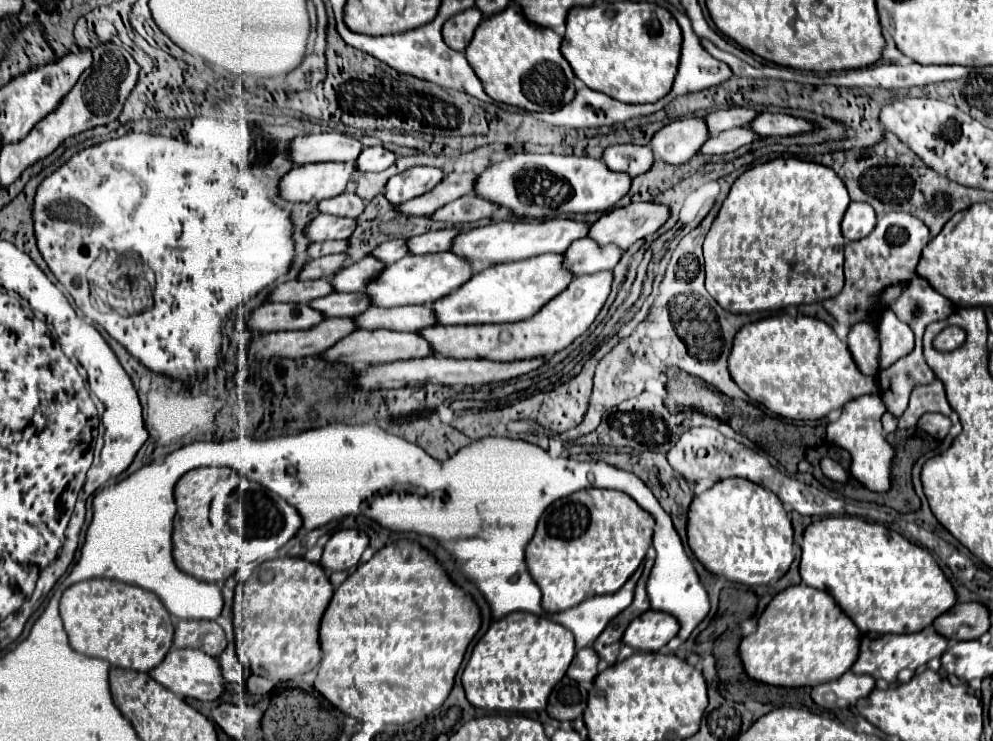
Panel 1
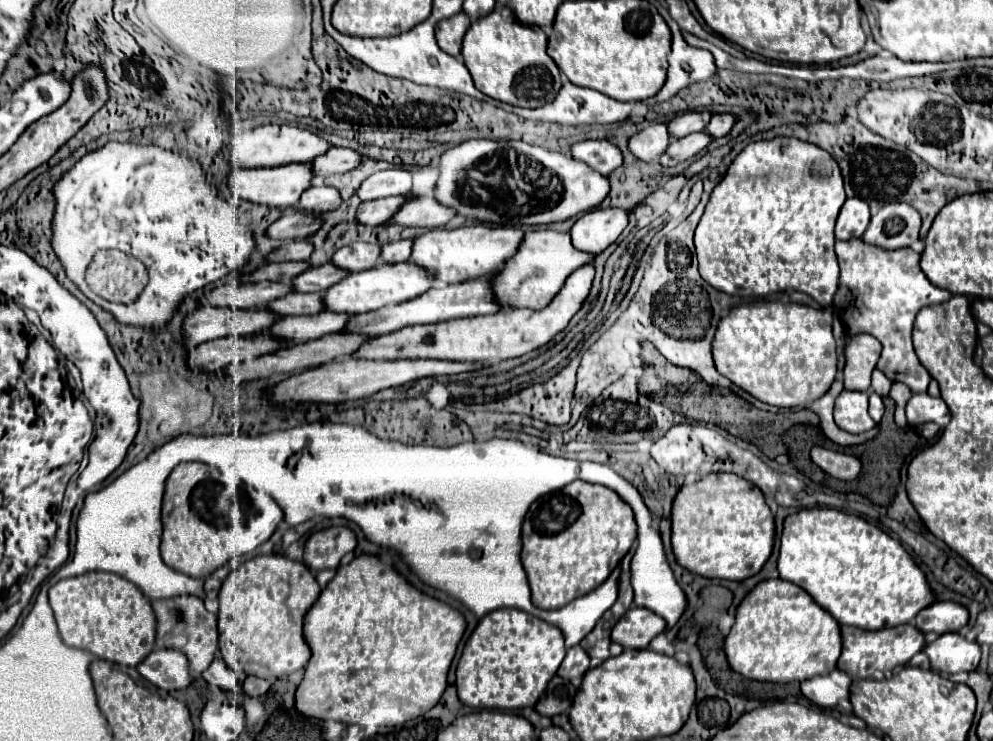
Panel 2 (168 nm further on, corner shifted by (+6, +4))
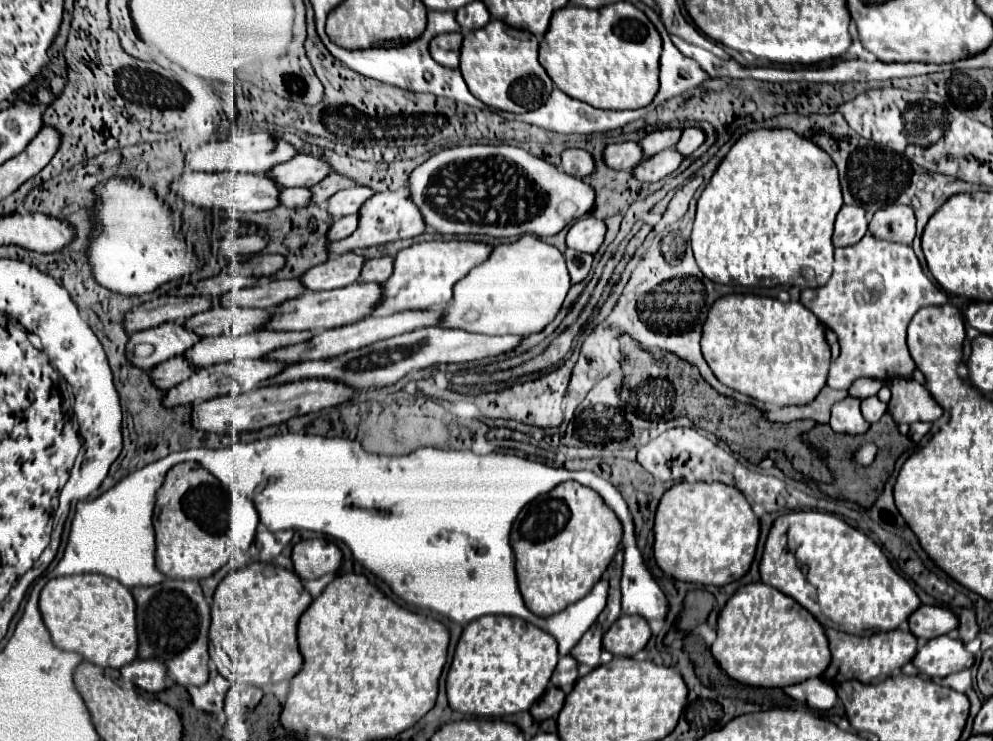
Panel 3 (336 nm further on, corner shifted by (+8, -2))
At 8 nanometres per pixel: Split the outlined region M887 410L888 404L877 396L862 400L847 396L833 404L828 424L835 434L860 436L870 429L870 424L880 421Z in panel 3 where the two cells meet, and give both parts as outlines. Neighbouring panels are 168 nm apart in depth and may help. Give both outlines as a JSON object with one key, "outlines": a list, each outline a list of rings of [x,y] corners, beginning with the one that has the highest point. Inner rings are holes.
{"outlines":[[[[847,396],[833,404],[828,424],[835,434],[851,436],[860,436],[870,429],[870,423],[862,415],[861,400],[853,396]]],[[[877,396],[867,397],[867,399],[861,400],[863,418],[870,424],[880,421],[887,410],[888,404],[882,403]]]]}

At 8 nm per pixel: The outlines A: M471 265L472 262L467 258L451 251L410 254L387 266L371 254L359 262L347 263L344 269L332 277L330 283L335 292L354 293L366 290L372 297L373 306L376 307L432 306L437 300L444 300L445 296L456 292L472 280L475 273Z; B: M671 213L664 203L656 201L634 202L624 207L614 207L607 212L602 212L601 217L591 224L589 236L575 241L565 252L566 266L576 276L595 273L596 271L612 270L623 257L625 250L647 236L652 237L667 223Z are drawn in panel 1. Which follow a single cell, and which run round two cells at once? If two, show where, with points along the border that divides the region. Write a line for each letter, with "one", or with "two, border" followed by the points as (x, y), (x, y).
A: two, border (385, 265), (376, 278), (365, 286), (366, 289)
B: two, border (587, 236), (590, 236), (600, 244), (617, 244), (624, 250)

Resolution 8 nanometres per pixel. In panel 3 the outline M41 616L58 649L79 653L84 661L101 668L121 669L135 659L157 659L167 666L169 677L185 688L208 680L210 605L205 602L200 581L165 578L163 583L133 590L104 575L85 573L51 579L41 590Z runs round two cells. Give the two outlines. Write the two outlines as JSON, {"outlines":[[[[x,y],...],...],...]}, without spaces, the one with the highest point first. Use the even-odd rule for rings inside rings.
{"outlines":[[[[93,573],[53,578],[41,590],[39,610],[51,640],[58,649],[79,653],[84,661],[90,661],[101,668],[121,669],[138,658],[136,601],[132,590],[113,578]]],[[[165,578],[163,583],[132,590],[136,601],[138,659],[157,659],[167,666],[169,677],[185,688],[204,685],[208,680],[210,605],[205,602],[200,581]]]]}

